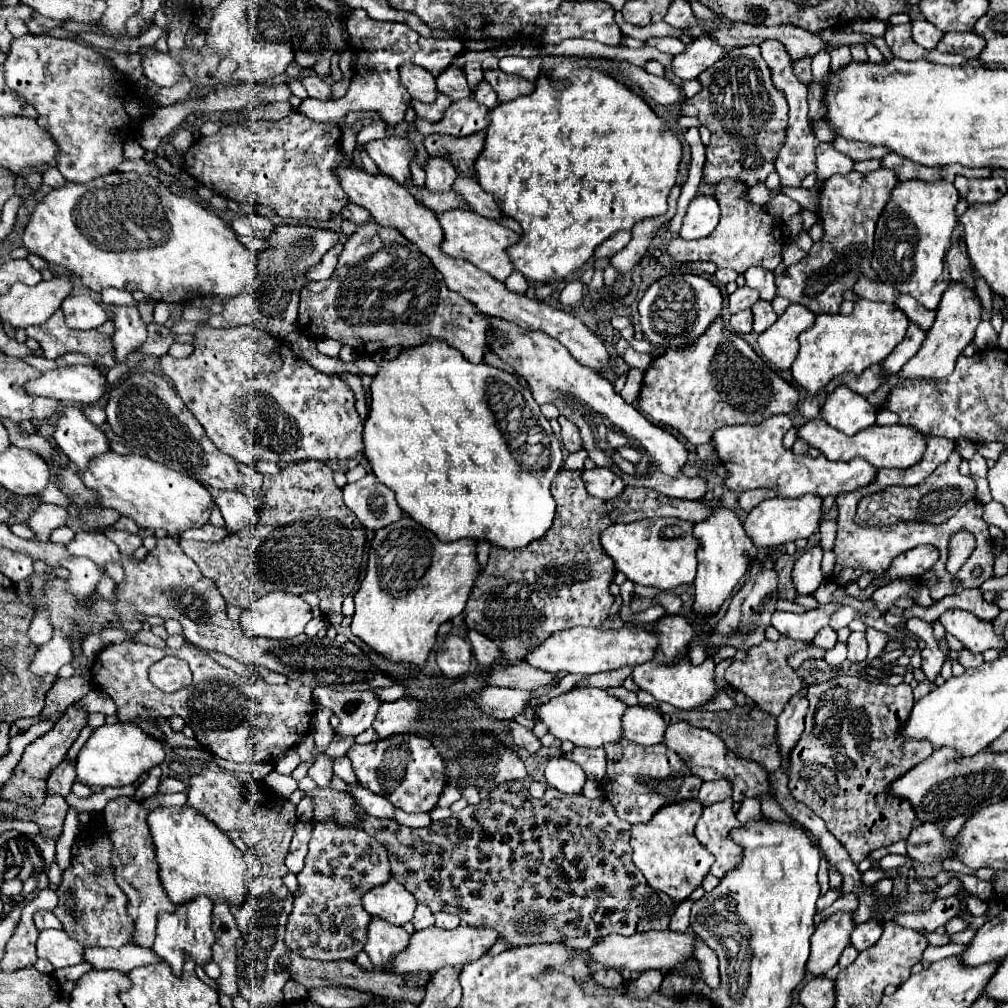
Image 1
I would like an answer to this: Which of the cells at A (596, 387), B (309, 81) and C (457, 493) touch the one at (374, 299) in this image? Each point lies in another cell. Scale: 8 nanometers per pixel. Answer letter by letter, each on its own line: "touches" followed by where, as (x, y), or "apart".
A: touches (487, 324)
B: apart
C: touches (448, 345)

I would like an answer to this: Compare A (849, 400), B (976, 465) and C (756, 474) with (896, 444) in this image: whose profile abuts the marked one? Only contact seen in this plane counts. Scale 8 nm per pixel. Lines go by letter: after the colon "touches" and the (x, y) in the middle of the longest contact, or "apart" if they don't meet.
A: touches (841, 431)
B: apart
C: touches (850, 459)

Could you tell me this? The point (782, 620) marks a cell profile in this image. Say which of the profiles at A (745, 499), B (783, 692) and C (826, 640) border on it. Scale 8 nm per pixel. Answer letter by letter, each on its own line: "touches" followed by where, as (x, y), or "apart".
A: apart
B: touches (793, 638)
C: touches (818, 630)

